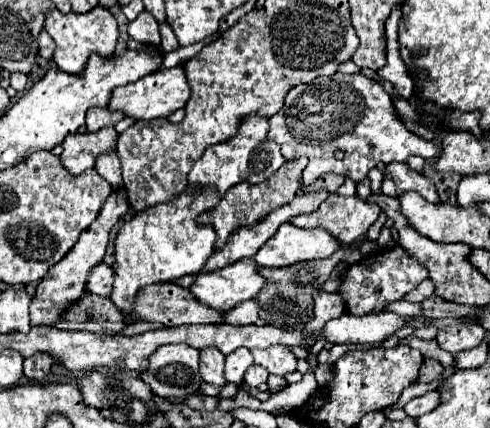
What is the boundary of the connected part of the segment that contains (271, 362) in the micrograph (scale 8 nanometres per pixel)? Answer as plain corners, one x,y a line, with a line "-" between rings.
271,346
269,350
251,350
255,364
267,368
271,374
285,376
297,370
297,356
287,346

